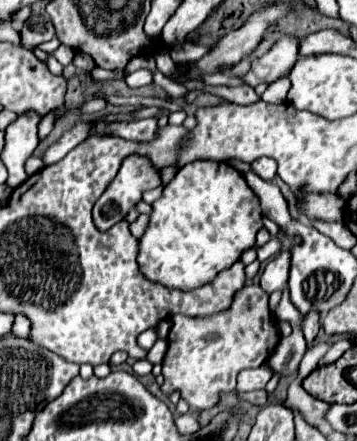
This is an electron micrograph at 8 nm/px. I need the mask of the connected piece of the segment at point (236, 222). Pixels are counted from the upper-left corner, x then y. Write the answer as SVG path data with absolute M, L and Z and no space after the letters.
M196 160L176 172L176 176L164 184L162 198L152 204L150 222L144 236L138 240L138 266L142 276L154 284L176 290L194 290L202 284L214 282L218 272L238 262L242 252L254 248L256 234L262 228L262 208L258 196L246 184L244 176L226 162Z

